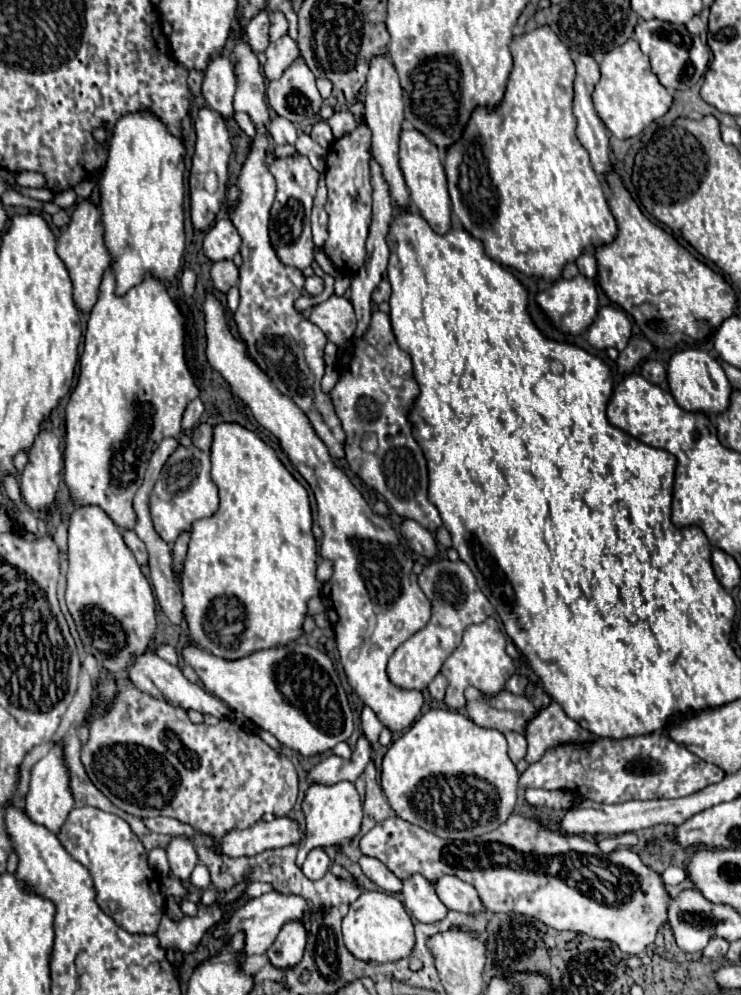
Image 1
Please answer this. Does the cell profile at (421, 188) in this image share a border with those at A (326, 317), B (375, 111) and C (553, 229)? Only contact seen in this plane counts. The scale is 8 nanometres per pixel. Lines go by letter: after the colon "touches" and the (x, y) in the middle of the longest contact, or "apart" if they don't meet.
A: apart
B: touches (401, 170)
C: touches (447, 187)

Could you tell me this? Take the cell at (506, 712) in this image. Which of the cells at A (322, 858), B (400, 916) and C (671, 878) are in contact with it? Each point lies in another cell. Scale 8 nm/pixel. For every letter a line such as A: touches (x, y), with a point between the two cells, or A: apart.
A: apart
B: apart
C: apart

